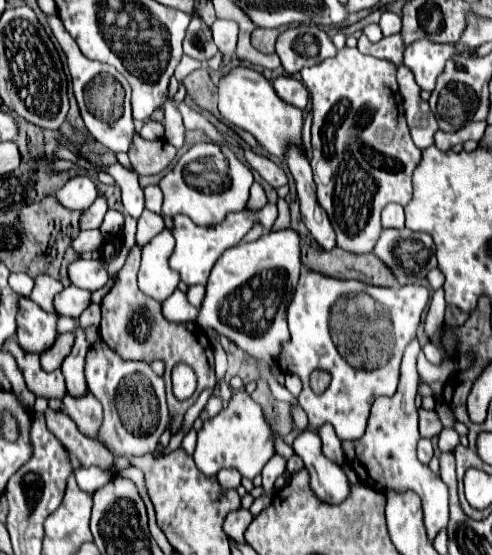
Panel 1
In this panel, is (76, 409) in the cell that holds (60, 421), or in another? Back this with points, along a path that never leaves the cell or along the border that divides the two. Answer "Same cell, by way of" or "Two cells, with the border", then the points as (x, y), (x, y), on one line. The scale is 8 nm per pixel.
Two cells, with the border (63, 409), (86, 436), (92, 436)

